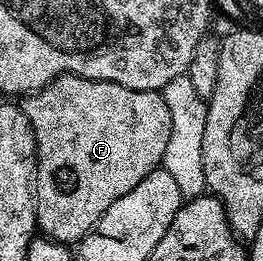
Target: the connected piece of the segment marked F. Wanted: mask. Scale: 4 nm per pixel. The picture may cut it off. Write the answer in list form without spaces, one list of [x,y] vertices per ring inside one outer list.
[[[57,75],[45,87],[27,94],[21,100],[20,110],[25,122],[30,122],[34,143],[38,146],[38,168],[32,178],[37,230],[45,238],[67,245],[81,243],[100,217],[104,217],[108,205],[136,189],[148,173],[159,170],[172,133],[172,113],[168,113],[161,93],[130,89],[112,81],[85,79],[79,75]]]

